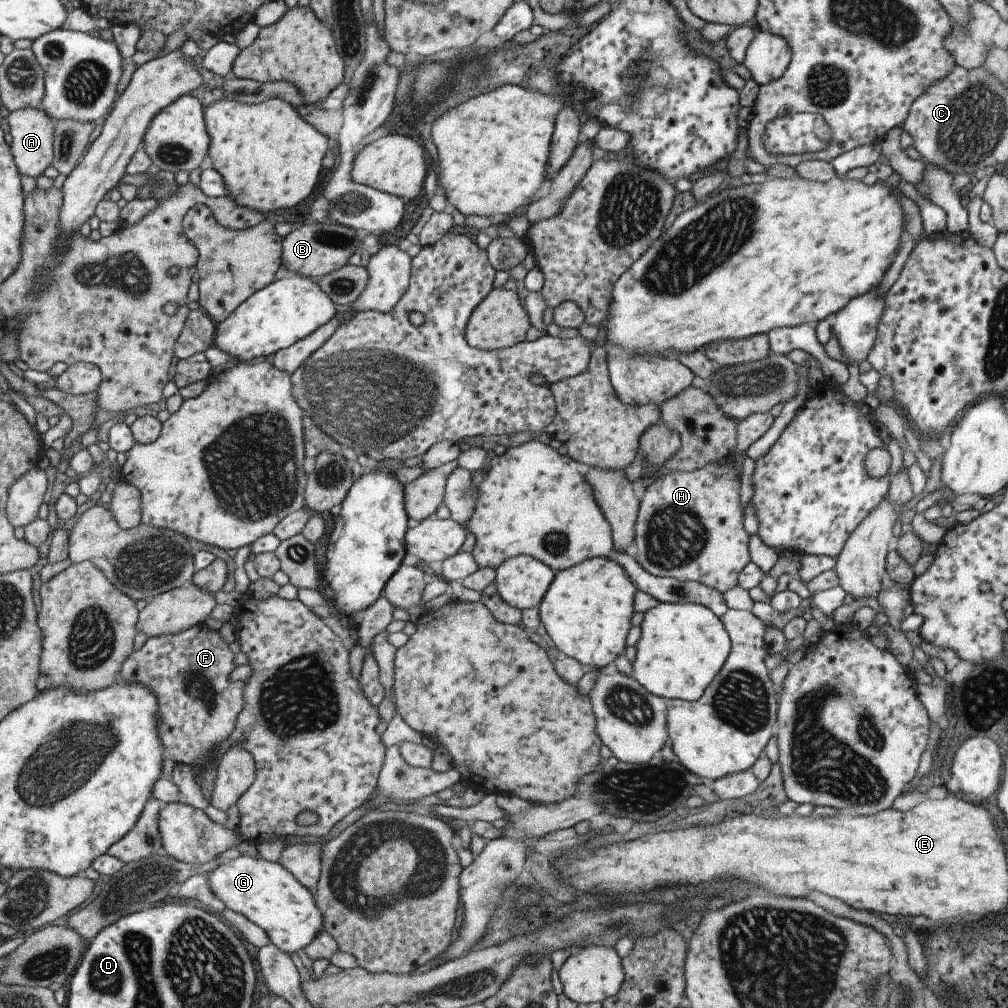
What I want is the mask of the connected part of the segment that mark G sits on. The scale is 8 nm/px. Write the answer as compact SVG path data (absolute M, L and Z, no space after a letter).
M239 855L221 862L205 876L207 876L209 890L213 892L213 896L217 900L223 902L225 909L241 914L241 916L248 918L249 922L259 926L268 936L269 943L271 942L273 946L285 954L299 952L301 948L303 949L309 944L309 940L313 940L323 929L323 914L315 906L313 894L305 886L301 886L280 864L265 861L263 858L256 859Z

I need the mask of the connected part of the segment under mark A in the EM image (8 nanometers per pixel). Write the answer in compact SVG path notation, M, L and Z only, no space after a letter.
M21 108L6 118L11 135L9 148L20 176L35 178L51 164L52 119L41 108Z

